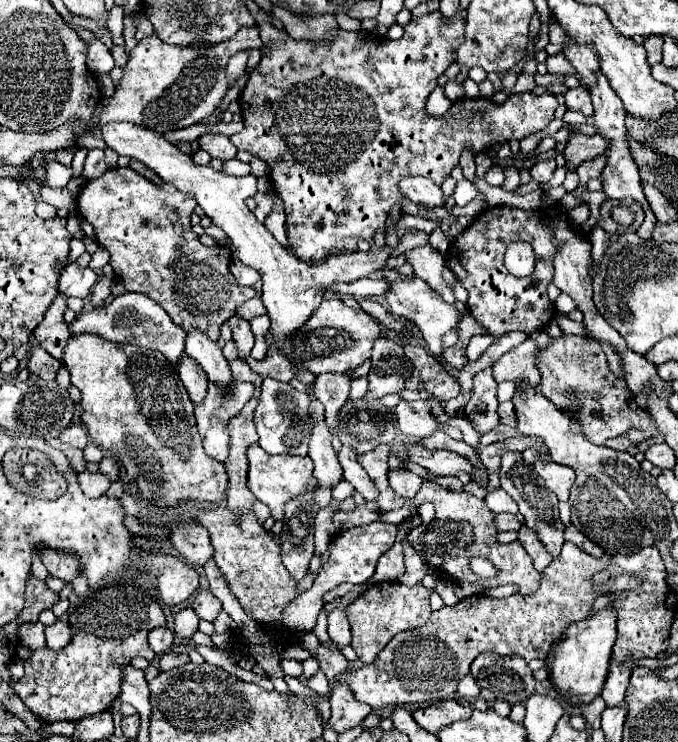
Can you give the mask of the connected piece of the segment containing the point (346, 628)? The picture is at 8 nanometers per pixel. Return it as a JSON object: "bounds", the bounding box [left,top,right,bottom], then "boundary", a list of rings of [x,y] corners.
{"bounds":[328,594,356,648],"boundary":[[[350,594],[340,598],[340,604],[330,612],[328,616],[328,634],[332,638],[334,644],[338,644],[338,648],[350,644],[350,624],[346,620],[346,608],[354,602],[356,598],[352,598]]]}

